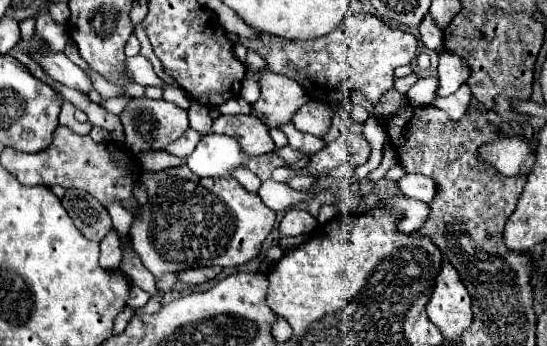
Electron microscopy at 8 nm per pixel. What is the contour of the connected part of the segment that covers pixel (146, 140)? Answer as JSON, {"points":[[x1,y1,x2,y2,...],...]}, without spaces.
{"points":[[131,98,131,102,127,104,127,108,119,114,123,130,125,130,125,138,127,138,127,146,137,154,137,152,145,152,145,150,163,150,165,146,169,146,171,142,175,142,177,138,183,136,183,132,189,128,189,118,187,118,187,110,165,102,165,100,151,100,151,98]]}

